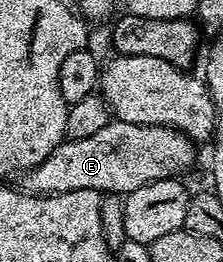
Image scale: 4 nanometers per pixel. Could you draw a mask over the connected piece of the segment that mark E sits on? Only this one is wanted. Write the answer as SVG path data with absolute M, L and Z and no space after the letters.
M112 121L108 125L104 125L104 129L92 133L92 137L84 137L83 139L66 139L59 147L52 149L52 153L48 153L48 157L44 157L44 161L39 167L33 167L32 170L25 172L25 174L21 176L20 182L23 183L21 186L31 195L59 195L60 193L68 193L69 191L75 191L76 189L92 189L99 193L113 193L125 197L129 195L131 191L140 189L140 185L148 185L157 179L168 179L181 176L183 174L181 171L188 170L194 163L194 147L196 147L195 140L189 139L184 132L177 131L174 127L161 127L160 125L152 125L149 127L148 125L140 125L139 123L120 123Z

